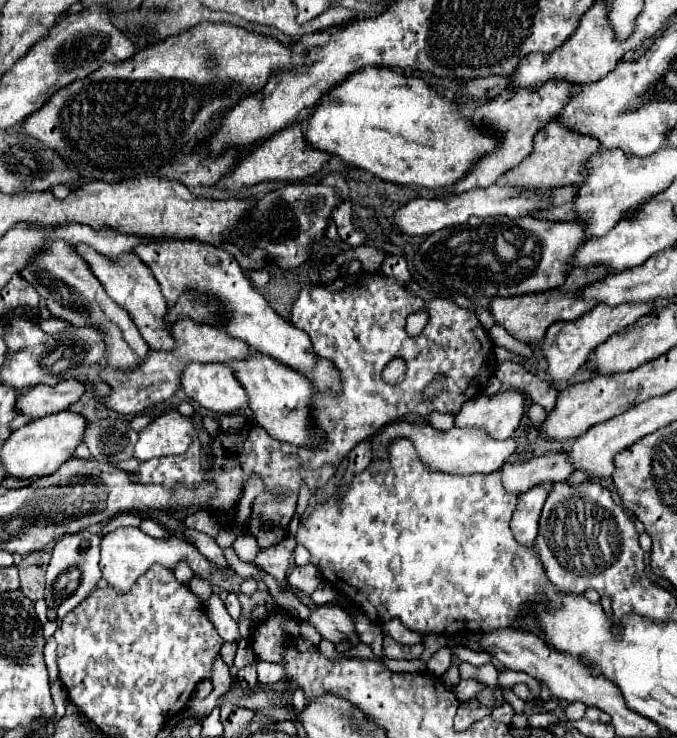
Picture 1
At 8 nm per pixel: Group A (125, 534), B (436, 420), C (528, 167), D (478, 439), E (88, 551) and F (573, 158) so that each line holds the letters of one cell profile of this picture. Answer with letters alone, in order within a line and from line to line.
A
B
C F
D
E

